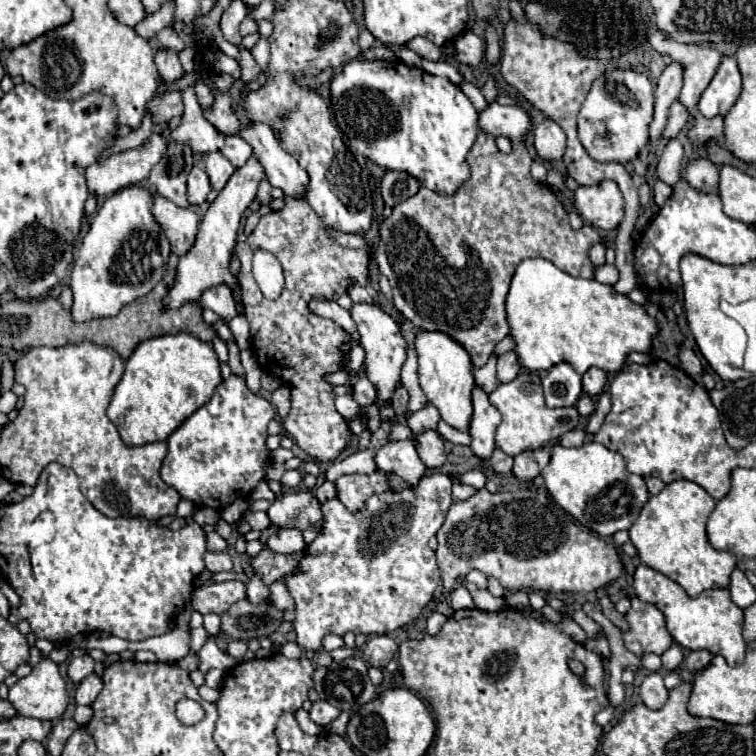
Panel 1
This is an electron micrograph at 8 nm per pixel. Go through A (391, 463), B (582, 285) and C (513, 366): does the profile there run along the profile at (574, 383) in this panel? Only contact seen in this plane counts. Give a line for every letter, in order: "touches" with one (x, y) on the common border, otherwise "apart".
A: apart
B: touches (568, 364)
C: apart

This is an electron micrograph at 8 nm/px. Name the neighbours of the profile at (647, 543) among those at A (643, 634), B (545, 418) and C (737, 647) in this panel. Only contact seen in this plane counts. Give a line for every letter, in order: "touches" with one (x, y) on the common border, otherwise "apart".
A: apart
B: apart
C: touches (678, 583)

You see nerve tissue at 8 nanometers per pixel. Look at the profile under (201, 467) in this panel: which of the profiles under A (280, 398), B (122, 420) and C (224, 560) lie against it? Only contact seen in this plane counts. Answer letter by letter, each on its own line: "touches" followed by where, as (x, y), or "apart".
A: touches (274, 408)
B: touches (195, 410)
C: apart

